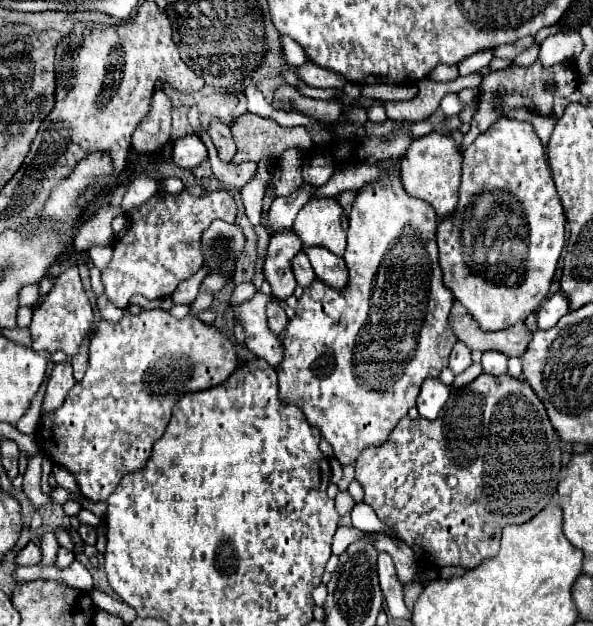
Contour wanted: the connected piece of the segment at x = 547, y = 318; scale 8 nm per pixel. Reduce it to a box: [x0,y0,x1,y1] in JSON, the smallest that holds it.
[536,292,568,330]

